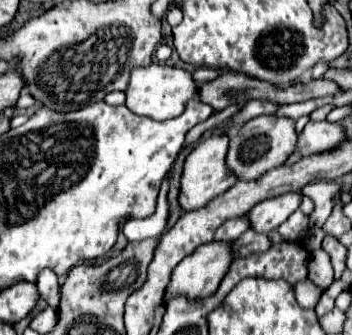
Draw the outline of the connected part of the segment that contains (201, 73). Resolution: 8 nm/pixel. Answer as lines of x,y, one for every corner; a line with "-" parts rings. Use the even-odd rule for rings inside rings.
197,68
193,72
193,78
199,82
199,84
205,84
205,82
213,82
217,78
217,70
211,70
211,68

